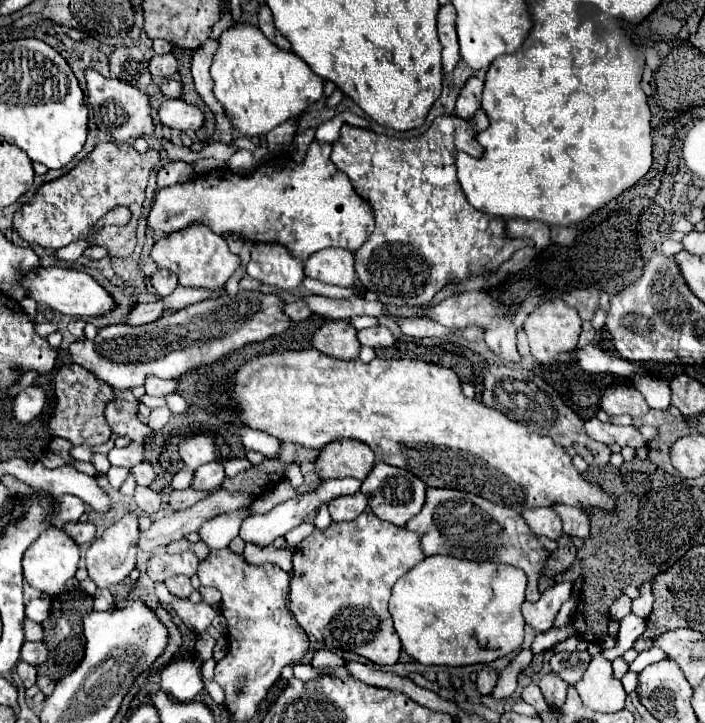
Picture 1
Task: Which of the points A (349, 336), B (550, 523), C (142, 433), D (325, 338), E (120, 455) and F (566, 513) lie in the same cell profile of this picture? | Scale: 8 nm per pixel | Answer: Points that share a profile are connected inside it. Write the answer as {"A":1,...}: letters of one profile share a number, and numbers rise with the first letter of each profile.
{"A":1,"B":2,"C":3,"D":1,"E":4,"F":5}

